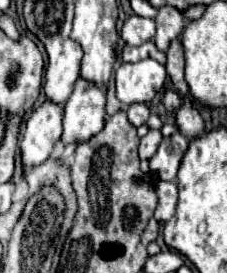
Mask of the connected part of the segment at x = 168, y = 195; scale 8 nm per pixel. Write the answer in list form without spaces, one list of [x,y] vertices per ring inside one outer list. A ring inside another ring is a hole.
[[[160,181],[156,185],[156,193],[158,193],[158,207],[154,211],[154,219],[160,223],[166,223],[174,215],[174,209],[176,209],[176,201],[178,201],[176,183]]]

